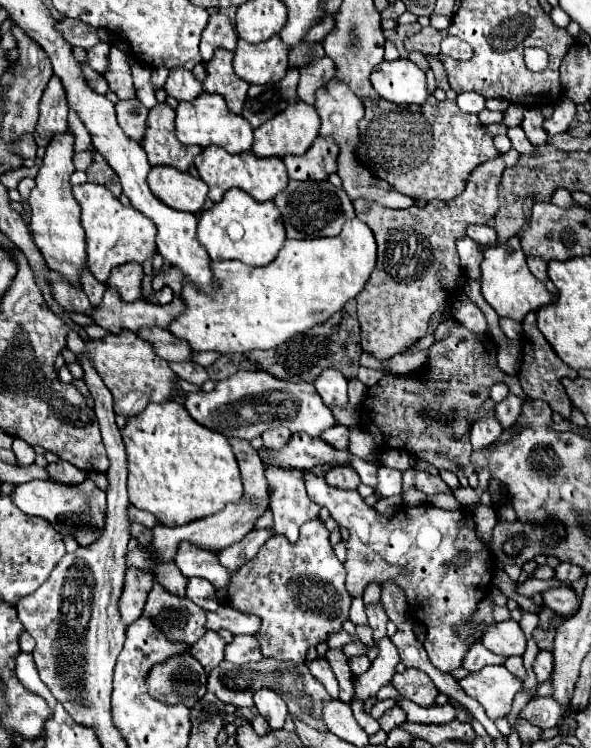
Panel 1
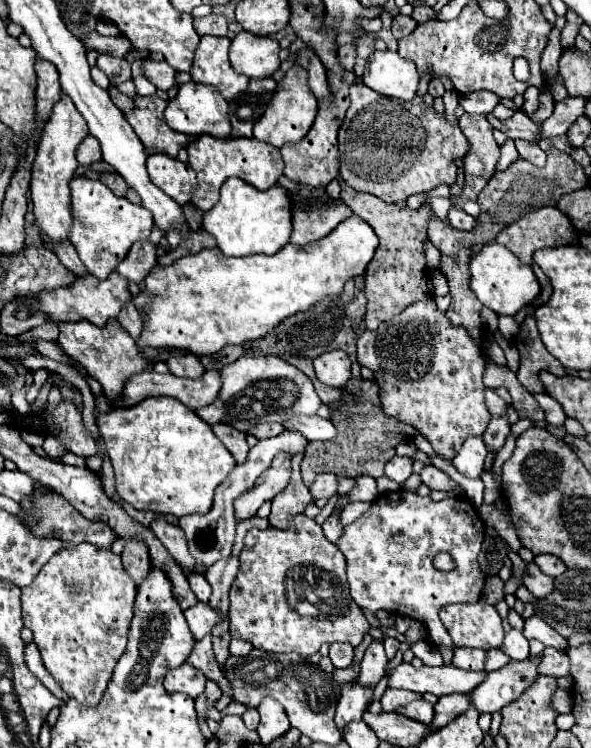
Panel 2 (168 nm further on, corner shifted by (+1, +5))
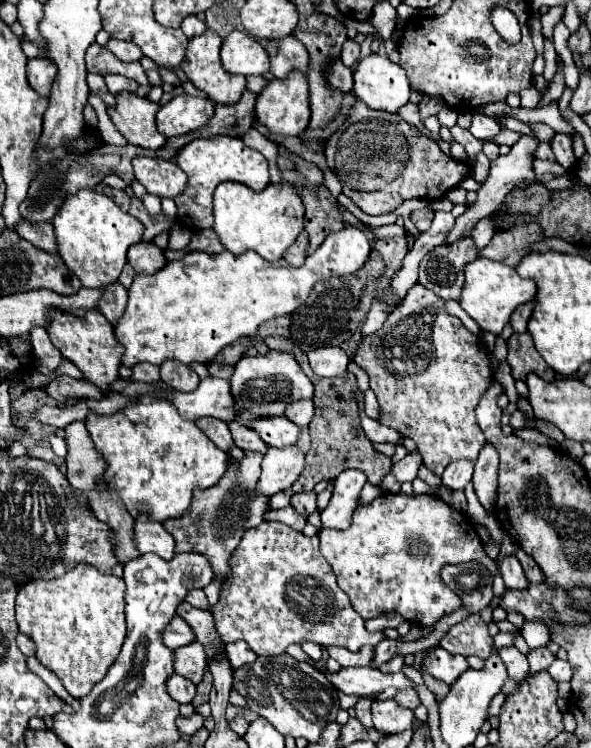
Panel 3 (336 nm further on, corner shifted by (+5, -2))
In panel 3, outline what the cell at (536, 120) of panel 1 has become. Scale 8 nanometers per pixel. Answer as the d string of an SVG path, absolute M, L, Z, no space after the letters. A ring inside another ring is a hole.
M536 87L524 89L524 91L520 91L518 95L520 95L520 99L522 99L522 107L526 107L526 109L534 109L534 107L540 103L540 99L542 99L542 93L540 93Z

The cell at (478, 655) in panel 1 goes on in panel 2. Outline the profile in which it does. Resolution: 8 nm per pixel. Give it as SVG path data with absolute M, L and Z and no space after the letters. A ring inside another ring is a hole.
M454 648L452 664L462 670L484 670L486 652L476 648Z

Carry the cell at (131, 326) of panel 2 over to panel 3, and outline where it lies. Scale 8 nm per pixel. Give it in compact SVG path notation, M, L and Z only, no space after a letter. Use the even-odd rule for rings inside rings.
M112 283L104 287L104 297L100 299L100 313L112 325L116 325L116 321L120 321L120 317L124 315L126 301L128 301L128 291L120 283Z

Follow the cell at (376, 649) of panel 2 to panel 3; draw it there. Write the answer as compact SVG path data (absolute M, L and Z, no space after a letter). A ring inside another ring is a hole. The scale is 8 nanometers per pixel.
M360 697L360 701L354 705L356 711L356 719L362 721L366 727L372 727L372 711L370 711L372 699L370 697Z

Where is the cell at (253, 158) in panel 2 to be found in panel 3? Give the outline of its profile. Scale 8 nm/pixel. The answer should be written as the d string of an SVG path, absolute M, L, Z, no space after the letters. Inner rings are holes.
M212 137L212 139L194 139L178 151L178 165L188 175L188 185L182 197L176 197L178 221L192 229L212 227L212 195L222 181L238 181L254 191L262 191L270 185L268 161L262 153L250 149L242 139L236 137Z

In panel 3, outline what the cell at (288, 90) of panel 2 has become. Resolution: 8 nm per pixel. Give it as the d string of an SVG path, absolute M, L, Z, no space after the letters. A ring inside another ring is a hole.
M290 73L286 79L272 79L256 101L256 121L274 135L300 135L310 121L308 105L308 79L302 73Z

